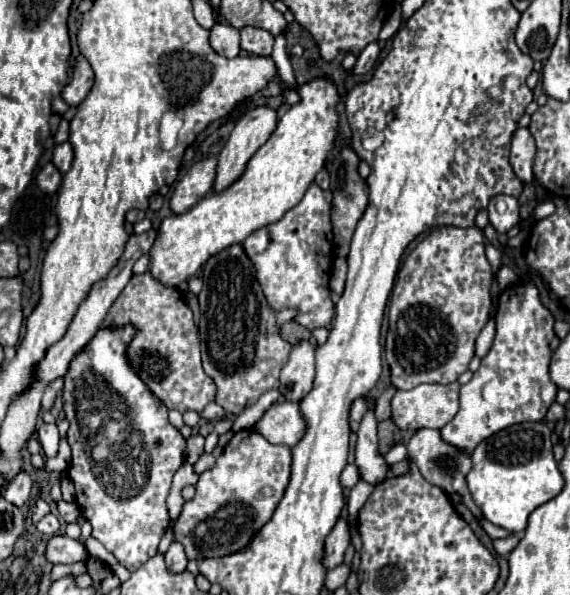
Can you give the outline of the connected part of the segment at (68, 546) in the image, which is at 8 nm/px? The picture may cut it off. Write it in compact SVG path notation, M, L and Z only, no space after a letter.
M55 535L49 543L47 543L47 559L51 563L77 563L77 561L85 561L89 559L87 547L83 543L79 543L77 539L71 539L67 535Z

